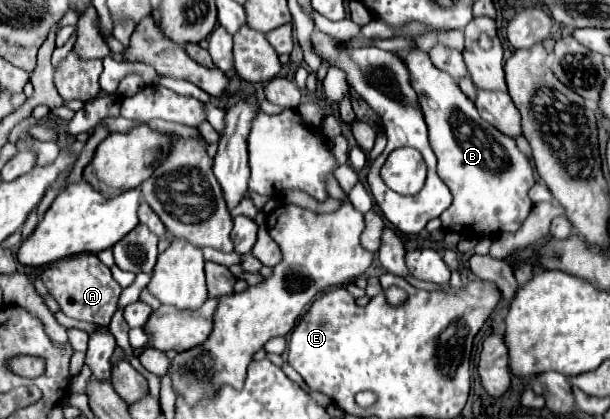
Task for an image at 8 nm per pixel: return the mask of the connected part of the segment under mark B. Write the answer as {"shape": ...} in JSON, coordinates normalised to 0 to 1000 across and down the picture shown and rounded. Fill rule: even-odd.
{"shape":[[[674,105],[670,119],[654,119],[651,134],[664,148],[664,158],[670,167],[674,205],[684,220],[687,248],[693,258],[693,277],[697,277],[697,291],[703,305],[703,339],[720,382],[716,411],[743,463],[739,492],[723,511],[726,544],[730,549],[736,544],[739,554],[749,554],[756,563],[766,563],[766,558],[811,563],[815,554],[851,549],[857,525],[867,516],[867,496],[874,492],[864,458],[877,439],[877,425],[874,425],[874,396],[867,391],[864,372],[848,353],[841,329],[818,320],[818,310],[811,310],[802,291],[792,291],[792,282],[785,282],[779,248],[752,215],[749,196],[736,177],[730,177],[726,167],[720,167],[707,153],[700,124],[684,119]]]}

